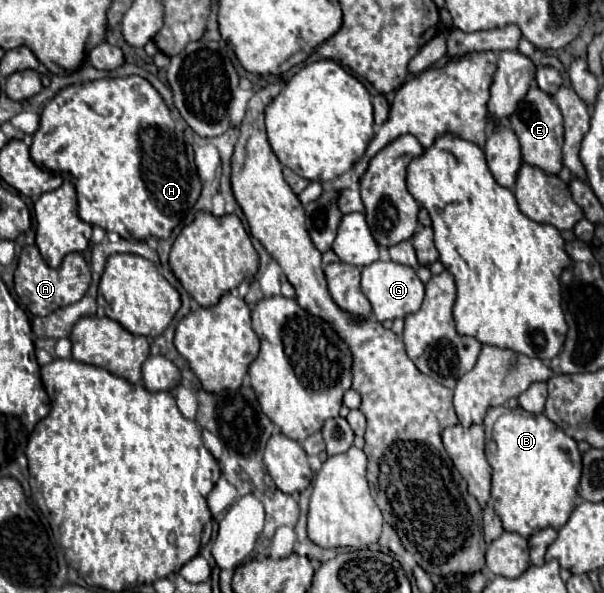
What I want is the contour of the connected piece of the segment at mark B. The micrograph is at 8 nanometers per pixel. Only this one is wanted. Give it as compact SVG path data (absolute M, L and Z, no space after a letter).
M506 405L490 407L484 417L484 427L486 427L486 457L492 467L490 495L492 495L494 511L498 513L504 529L518 533L522 537L530 537L546 527L560 529L568 521L570 513L578 503L576 491L578 491L580 473L582 473L582 457L578 453L576 441L568 437L544 413L534 415L524 411L522 407L516 407L516 409L510 409Z

